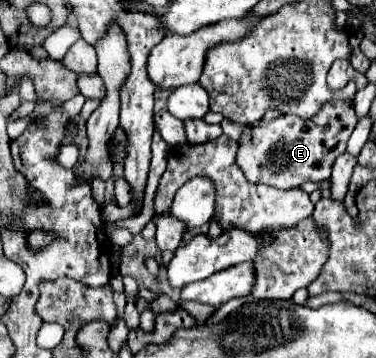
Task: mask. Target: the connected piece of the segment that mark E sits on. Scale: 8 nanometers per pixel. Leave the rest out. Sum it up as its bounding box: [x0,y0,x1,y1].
[235,99,357,189]

